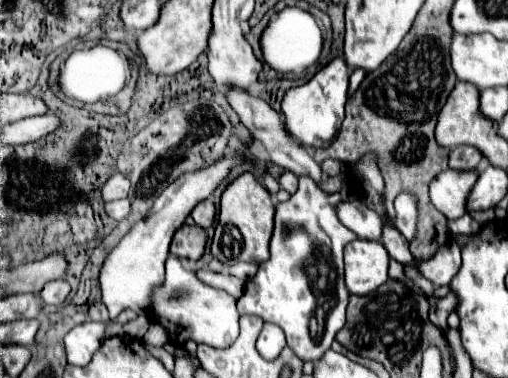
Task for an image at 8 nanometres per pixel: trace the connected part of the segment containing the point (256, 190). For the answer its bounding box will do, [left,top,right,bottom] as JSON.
[212,173,274,267]

